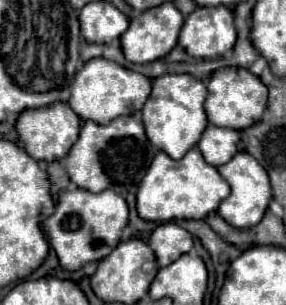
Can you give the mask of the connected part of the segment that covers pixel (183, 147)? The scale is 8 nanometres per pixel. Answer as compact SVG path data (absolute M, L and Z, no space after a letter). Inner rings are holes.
M163 74L163 78L155 78L151 96L143 106L143 126L149 142L173 160L183 158L183 154L199 142L203 130L207 128L207 116L203 110L205 96L205 84L191 74Z

